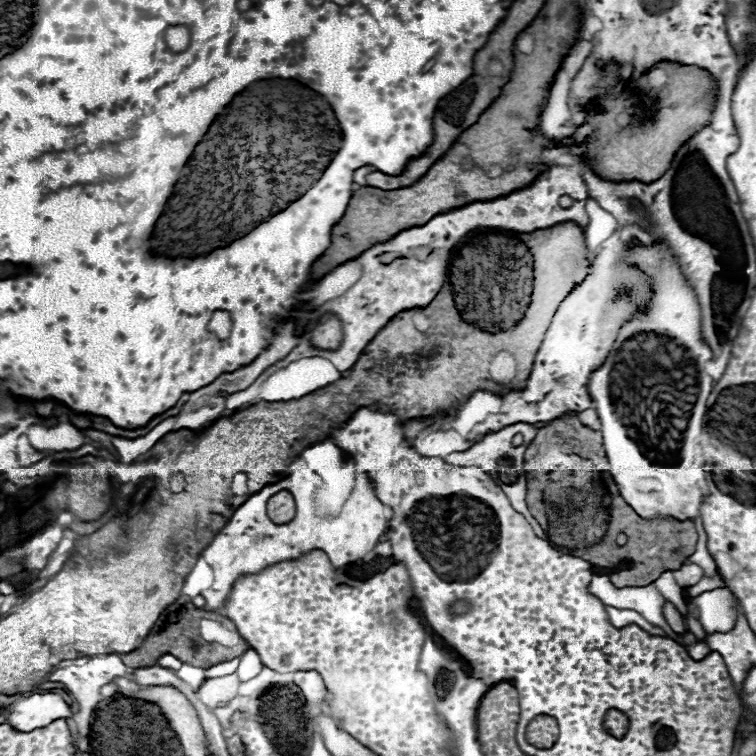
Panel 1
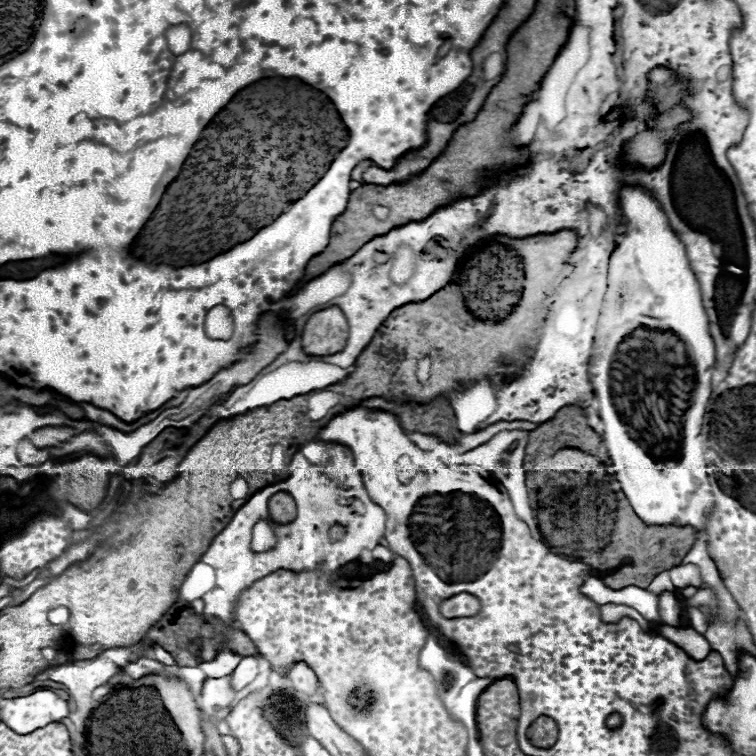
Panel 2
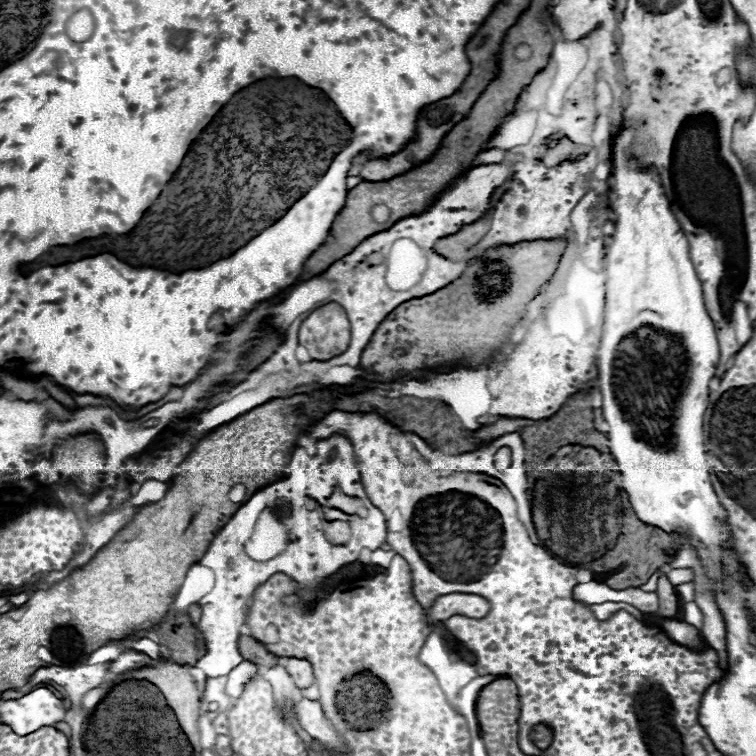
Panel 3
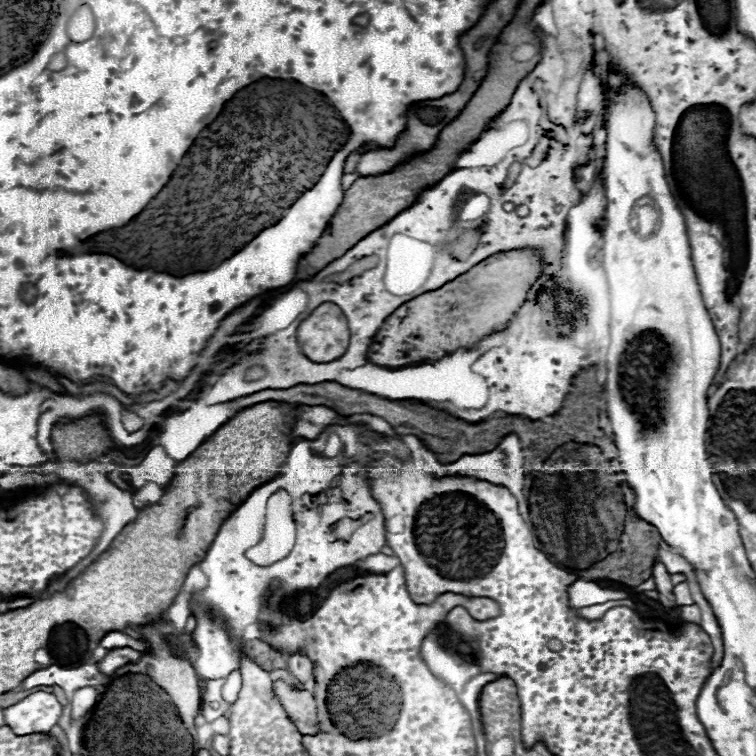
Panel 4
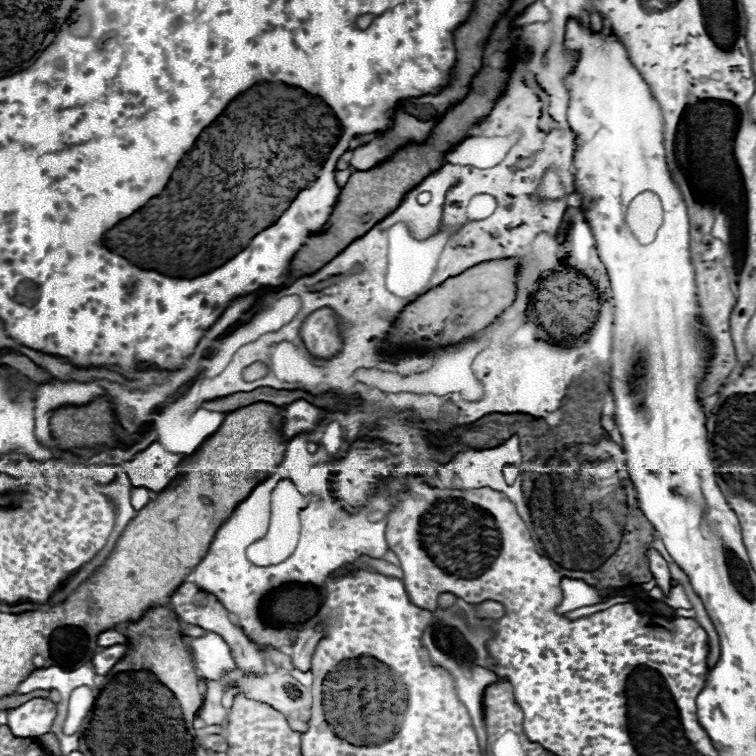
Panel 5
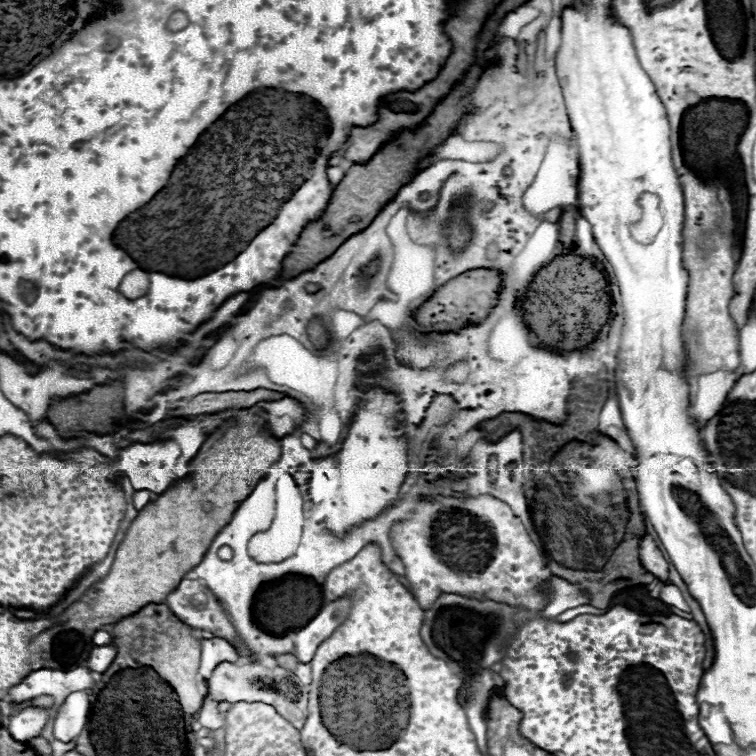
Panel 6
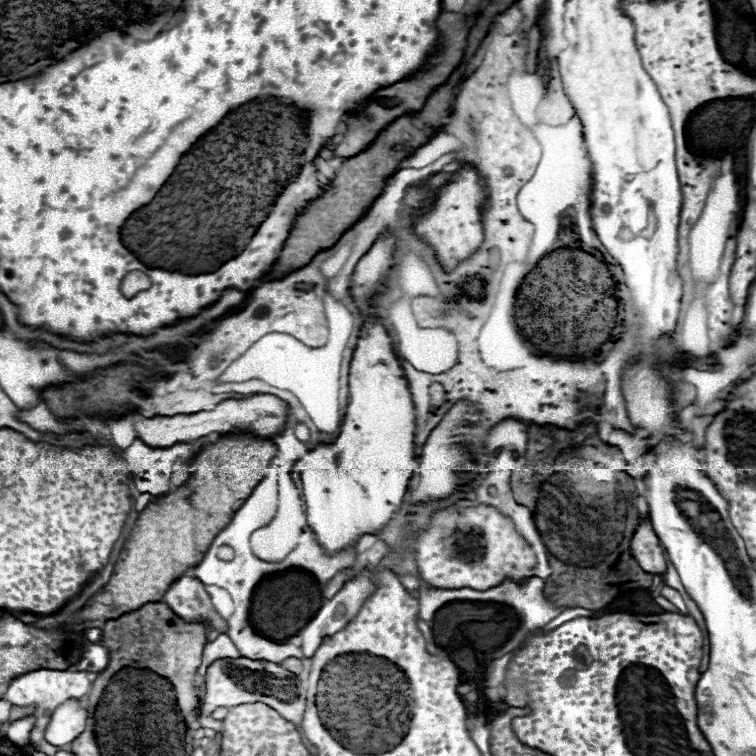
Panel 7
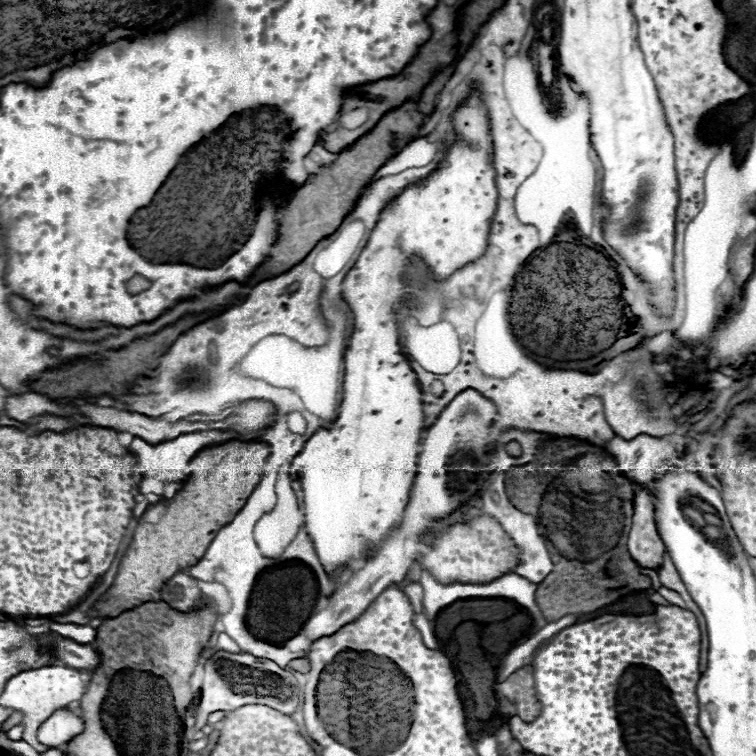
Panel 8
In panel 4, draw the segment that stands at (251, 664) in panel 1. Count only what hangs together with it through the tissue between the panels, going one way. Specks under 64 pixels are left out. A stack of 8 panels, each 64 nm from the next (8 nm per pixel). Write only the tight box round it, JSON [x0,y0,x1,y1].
[222,670,242,704]

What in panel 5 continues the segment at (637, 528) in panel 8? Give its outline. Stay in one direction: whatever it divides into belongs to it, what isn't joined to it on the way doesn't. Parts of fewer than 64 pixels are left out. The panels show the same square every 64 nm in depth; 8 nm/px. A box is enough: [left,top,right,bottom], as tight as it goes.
[646,548,672,594]

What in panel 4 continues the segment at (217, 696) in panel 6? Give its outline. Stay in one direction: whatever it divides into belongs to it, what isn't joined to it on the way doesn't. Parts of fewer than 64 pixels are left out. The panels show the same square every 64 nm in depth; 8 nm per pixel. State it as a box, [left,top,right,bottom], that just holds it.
[272,680,318,734]

